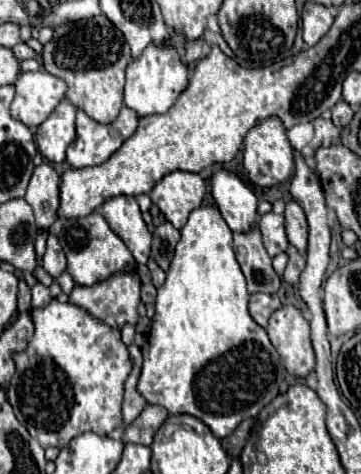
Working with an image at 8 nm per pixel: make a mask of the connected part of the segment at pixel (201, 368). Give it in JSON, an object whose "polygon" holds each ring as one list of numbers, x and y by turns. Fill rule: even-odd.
{"polygon":[[201,205,197,209,193,209,189,213,189,219,187,223,181,227,181,239,177,243,177,249,175,249,175,255,171,259,171,267,167,271,167,279,165,283,157,289,157,301,155,301,155,317,151,319,151,331,149,331,149,337,147,337,147,343,143,345,143,355,145,355,145,367,141,371,141,377,139,377,139,393,153,405,163,405,171,415,179,415,179,413,189,413,197,419,201,419,211,431,215,437,227,437,235,431,235,427,243,421,243,419,251,419,251,417,257,417,259,411,275,399,275,395,279,393,279,387,277,387,277,365,279,365,279,355,275,351,275,347,271,345,269,341,269,335,263,327,259,327,249,311,247,311,247,301,249,301,249,293,247,293,247,283,245,283,245,277,241,273,241,267,237,265,237,259,235,259,235,251,233,251,233,233,229,229,229,225,225,225,225,219,221,217,221,213,217,213,217,207,215,205]]}

